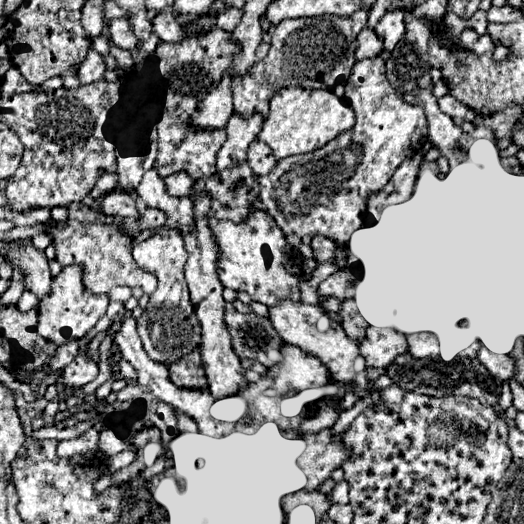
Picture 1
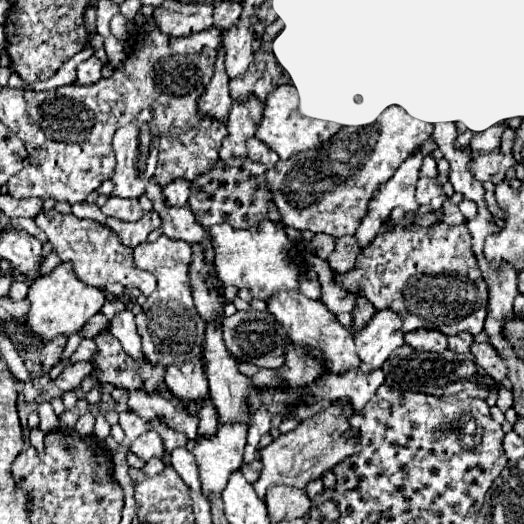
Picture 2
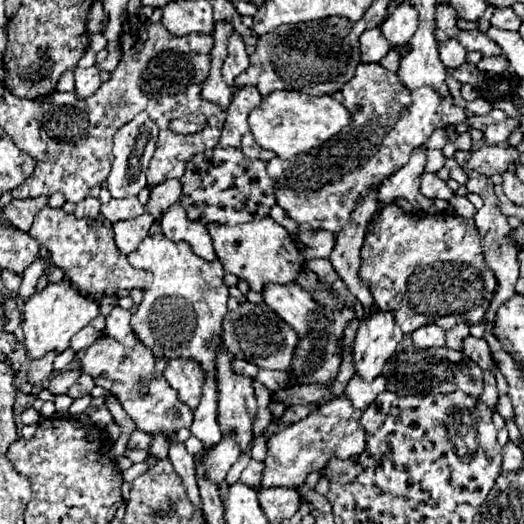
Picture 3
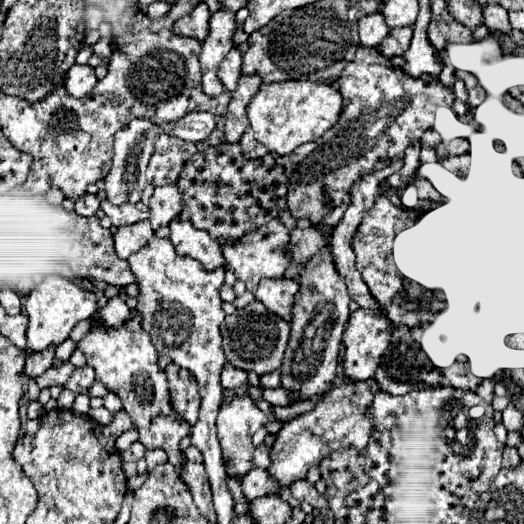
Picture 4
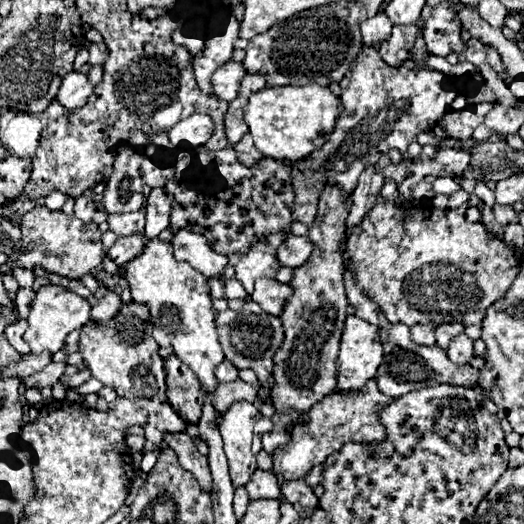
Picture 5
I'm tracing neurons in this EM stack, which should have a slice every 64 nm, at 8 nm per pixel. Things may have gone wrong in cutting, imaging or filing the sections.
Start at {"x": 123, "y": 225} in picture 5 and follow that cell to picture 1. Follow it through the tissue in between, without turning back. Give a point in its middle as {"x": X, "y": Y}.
{"x": 116, "y": 204}

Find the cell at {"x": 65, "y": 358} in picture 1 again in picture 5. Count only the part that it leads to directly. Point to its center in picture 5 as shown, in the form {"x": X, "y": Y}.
{"x": 33, "y": 363}

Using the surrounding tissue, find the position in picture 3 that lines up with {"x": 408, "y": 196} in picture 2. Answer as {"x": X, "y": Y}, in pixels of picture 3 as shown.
{"x": 415, "y": 190}

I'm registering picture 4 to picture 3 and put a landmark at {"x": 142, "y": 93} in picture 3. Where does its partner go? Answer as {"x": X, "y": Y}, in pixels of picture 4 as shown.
{"x": 140, "y": 93}

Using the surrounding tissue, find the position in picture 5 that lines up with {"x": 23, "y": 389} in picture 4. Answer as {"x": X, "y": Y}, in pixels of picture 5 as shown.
{"x": 24, "y": 385}

